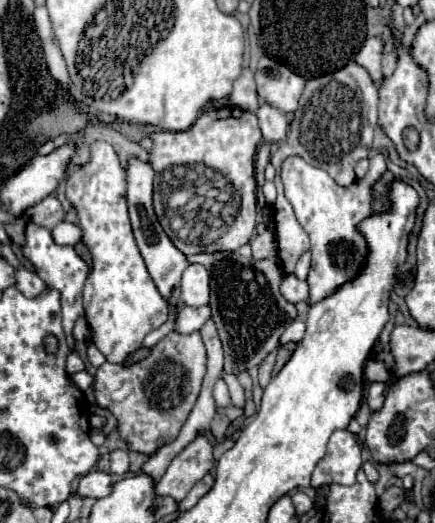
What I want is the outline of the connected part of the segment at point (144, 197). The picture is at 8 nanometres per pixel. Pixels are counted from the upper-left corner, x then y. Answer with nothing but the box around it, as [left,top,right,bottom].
[128,159,190,301]

